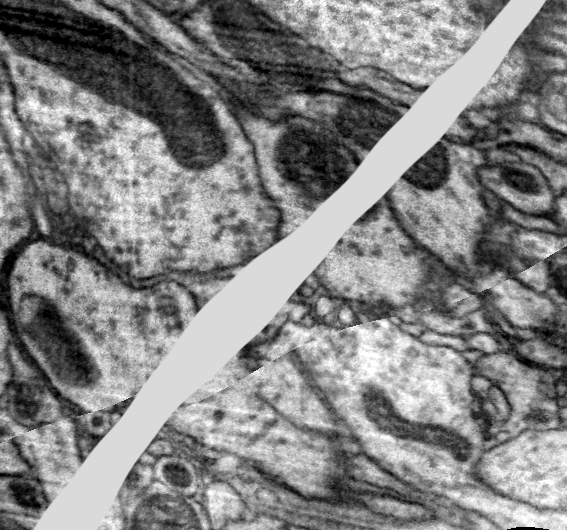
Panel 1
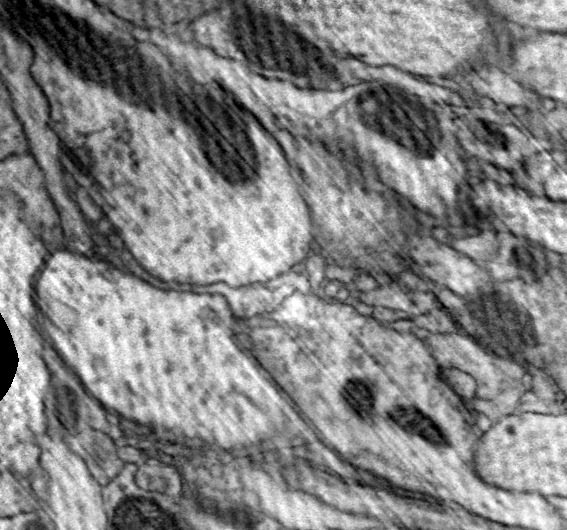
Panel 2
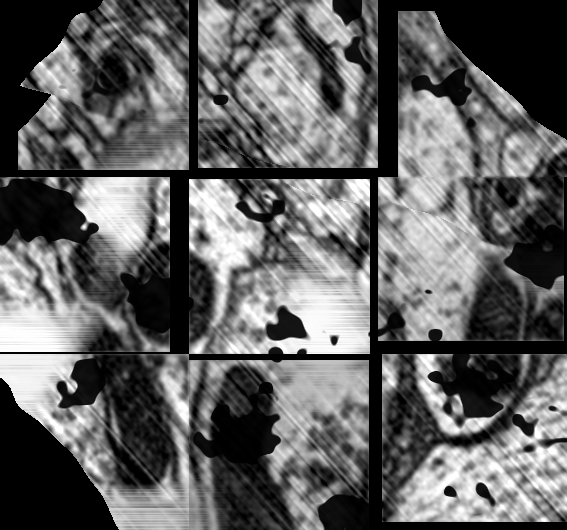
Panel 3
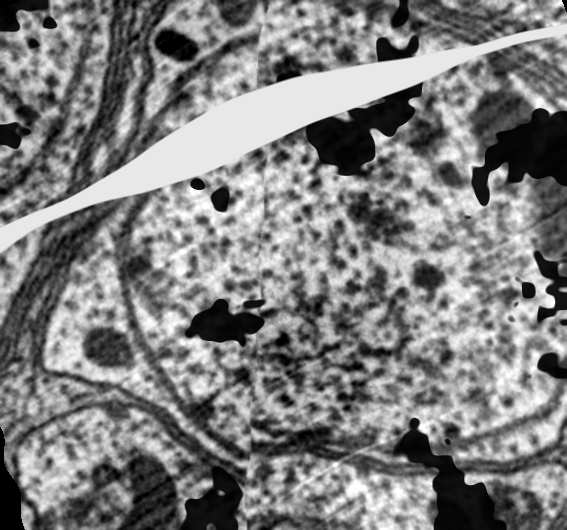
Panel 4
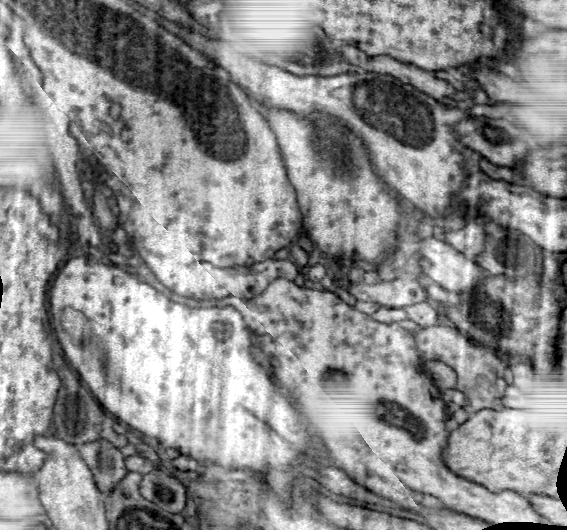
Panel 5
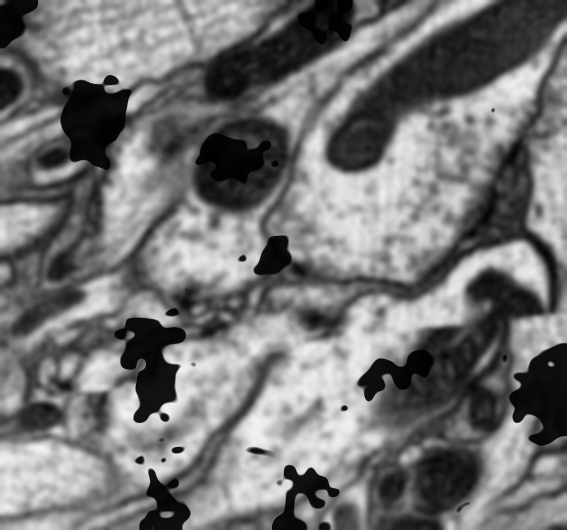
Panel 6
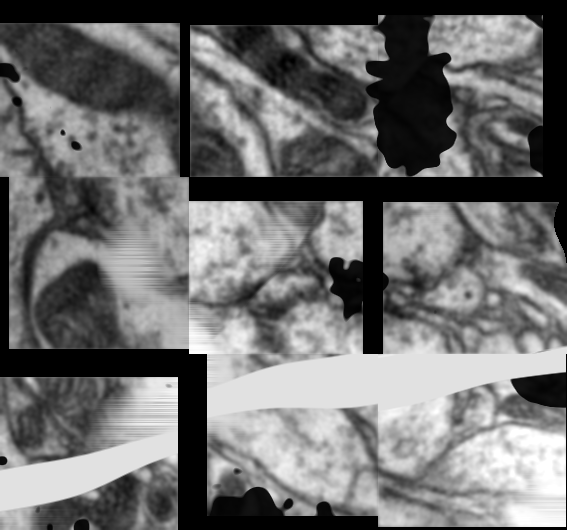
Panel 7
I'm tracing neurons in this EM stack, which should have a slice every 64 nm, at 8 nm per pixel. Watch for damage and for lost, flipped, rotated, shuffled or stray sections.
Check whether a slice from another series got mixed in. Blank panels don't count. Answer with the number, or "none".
4

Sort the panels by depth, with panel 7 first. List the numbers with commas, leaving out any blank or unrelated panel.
7, 6, 3, 1, 5, 2

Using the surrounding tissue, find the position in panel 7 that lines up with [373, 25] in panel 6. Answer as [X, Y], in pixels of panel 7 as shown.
[195, 34]

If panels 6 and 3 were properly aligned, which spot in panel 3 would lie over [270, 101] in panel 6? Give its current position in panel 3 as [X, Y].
[162, 359]

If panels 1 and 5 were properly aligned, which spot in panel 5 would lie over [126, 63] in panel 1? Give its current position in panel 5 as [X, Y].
[145, 49]

